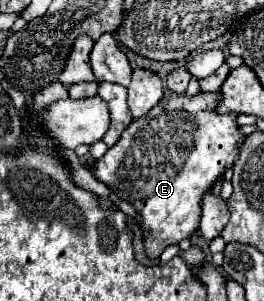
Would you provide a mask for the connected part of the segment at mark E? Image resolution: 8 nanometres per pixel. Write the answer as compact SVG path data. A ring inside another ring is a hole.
M167 92L145 118L133 120L121 140L93 164L93 176L139 212L143 244L151 260L159 258L167 246L197 232L203 194L237 160L237 148L245 136L235 122L237 114L217 116L213 110L217 98L221 98L219 92L201 92L193 98Z

